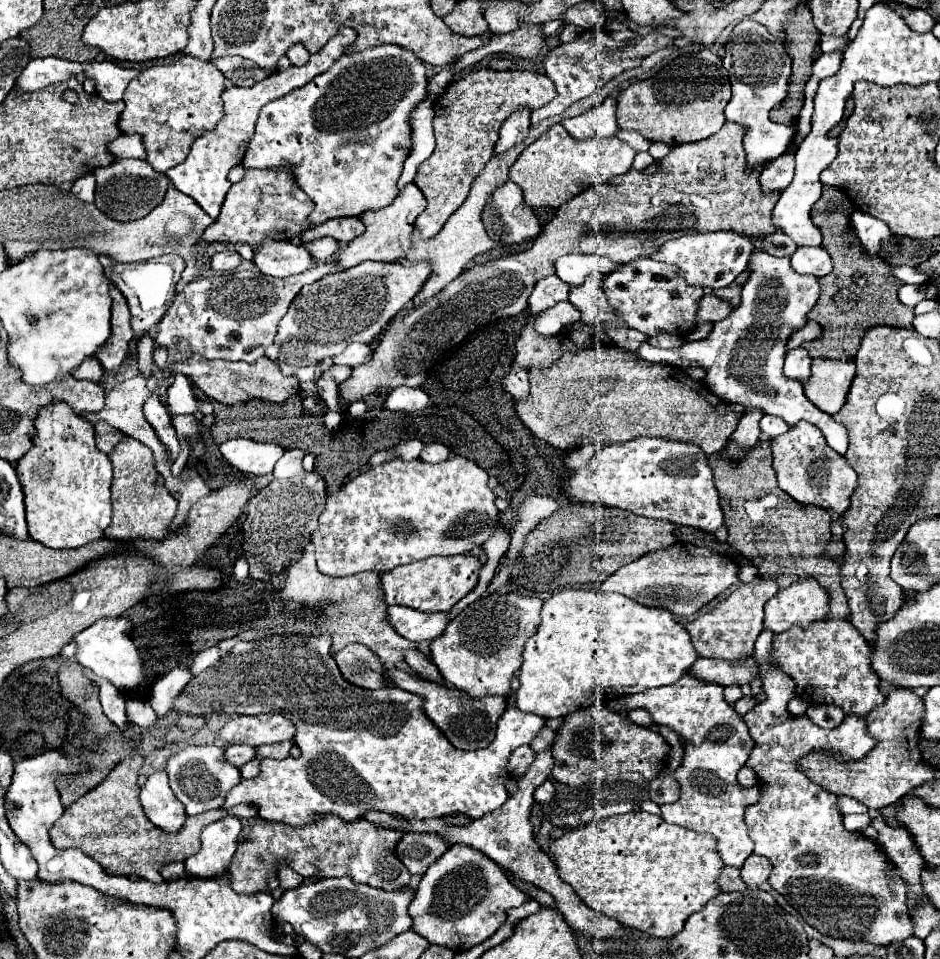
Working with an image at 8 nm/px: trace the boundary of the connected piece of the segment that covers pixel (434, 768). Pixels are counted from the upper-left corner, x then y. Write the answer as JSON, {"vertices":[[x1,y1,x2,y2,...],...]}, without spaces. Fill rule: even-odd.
{"vertices":[[276,634,276,636,270,636,268,638,268,644,266,644,266,638,256,642,256,648,254,650,248,650,244,654,230,654,226,660,220,658,216,666,200,672,198,676,194,676,186,688,182,690,182,694,174,700,174,706,172,710,176,714,192,714,192,716,204,716,204,714,264,714,264,712,278,712,286,718,290,718,296,726,296,740,298,740,298,748,302,750,300,758,286,758,286,760,266,760,264,758,260,760,260,774,256,778,250,778,250,780,240,780,234,790,228,792,226,796,226,802,224,802,224,808,230,810,234,808,236,804,252,804,258,808,258,816,264,818,264,820,276,820,276,822,286,822,286,824,292,824,292,826,304,826,304,824,310,824,316,816,320,814,340,814,340,818,344,820,354,820,354,818,362,818,366,810,374,808,374,810,380,810,380,812,388,812,388,814,394,814,394,816,402,816,406,820,420,820,420,818,442,818,442,816,448,816,448,814,466,814,470,816,472,820,478,820,482,818,484,814,488,812,494,812,496,808,500,808,506,800,508,800,508,792,506,792,506,784,508,778,510,778,510,773,506,764,508,764,508,756,512,754,514,748,522,746,522,744,530,744,538,730,546,724,544,718,536,716,536,714,522,714,518,712,518,708,514,706,514,696,508,698,508,712,504,712,504,716,500,716,498,720,498,732,496,732,496,740,482,748,482,750,458,750,454,748,446,736,426,718,424,710,422,710,422,698,418,698,416,694,410,694,402,688,386,688,386,690,362,690,358,686,352,686,348,682,312,682,312,652,286,652,286,646,282,646,284,642,284,636,288,634]]}

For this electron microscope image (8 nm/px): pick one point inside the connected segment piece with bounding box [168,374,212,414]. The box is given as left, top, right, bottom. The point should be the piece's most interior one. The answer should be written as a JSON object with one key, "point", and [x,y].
{"point":[181,400]}

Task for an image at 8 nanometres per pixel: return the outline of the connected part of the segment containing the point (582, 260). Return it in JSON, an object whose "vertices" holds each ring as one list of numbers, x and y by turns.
{"vertices":[[570,254,570,256,562,256,556,262,556,276,560,280,564,280,566,284,574,284,580,286,590,274,594,272,602,272,604,276,620,270,622,264,612,262,608,258,602,256,580,256,580,254]]}

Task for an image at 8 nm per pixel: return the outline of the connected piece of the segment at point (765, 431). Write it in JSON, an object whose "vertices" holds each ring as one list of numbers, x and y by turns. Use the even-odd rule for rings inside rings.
{"vertices":[[764,414,764,418,760,420,760,430,762,430,762,436,764,438,776,438,776,436,780,436,782,432,786,432,790,426,782,420,782,418,778,418,778,416,768,416,768,414]]}

